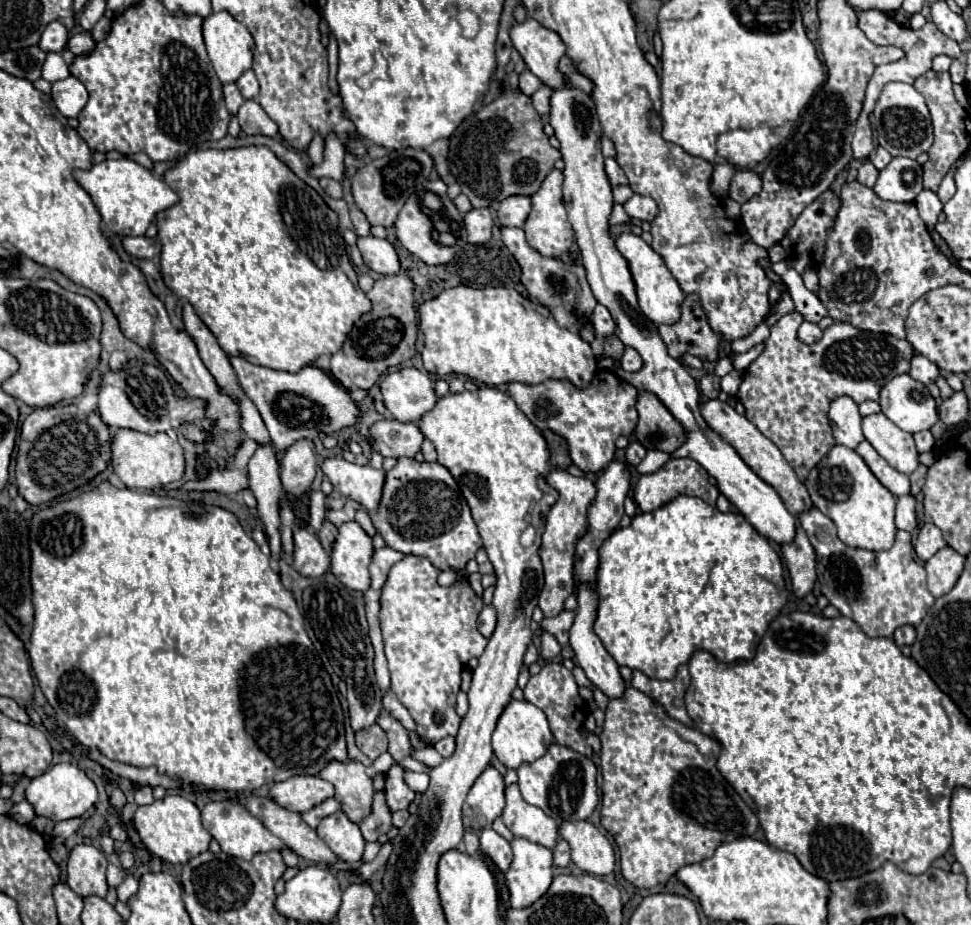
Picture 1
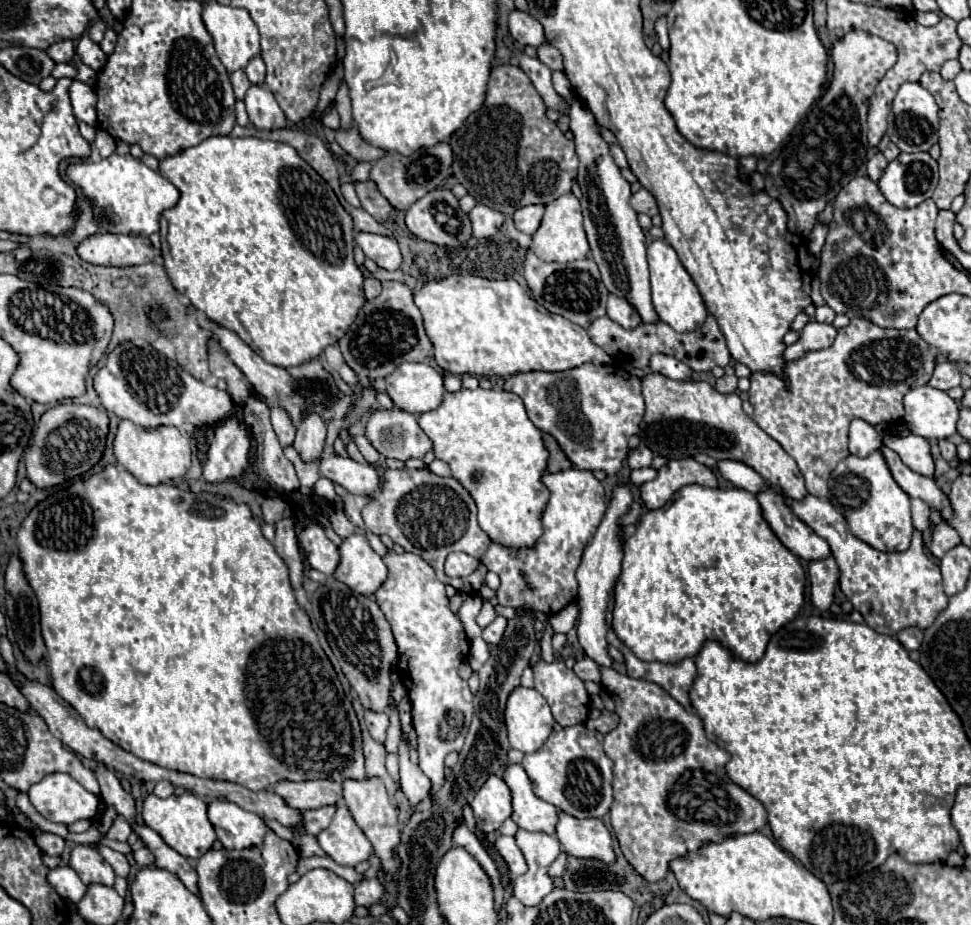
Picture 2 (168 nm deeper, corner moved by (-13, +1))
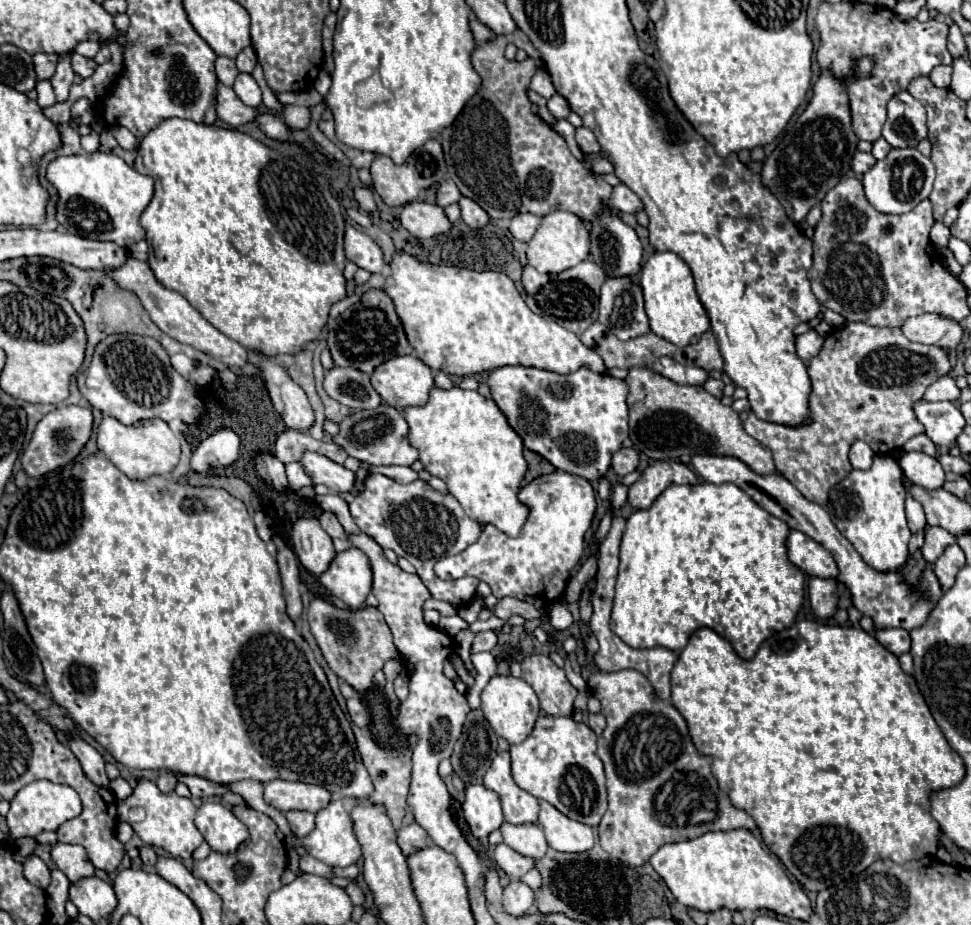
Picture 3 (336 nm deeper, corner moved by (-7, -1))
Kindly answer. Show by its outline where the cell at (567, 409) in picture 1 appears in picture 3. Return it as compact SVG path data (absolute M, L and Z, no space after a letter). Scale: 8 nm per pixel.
M504 366L490 372L488 382L492 400L506 414L510 426L522 436L528 450L538 452L558 470L582 476L590 482L600 480L612 464L612 454L622 448L628 436L628 384L610 374L596 374L590 368L580 368L572 374L556 374L538 368Z

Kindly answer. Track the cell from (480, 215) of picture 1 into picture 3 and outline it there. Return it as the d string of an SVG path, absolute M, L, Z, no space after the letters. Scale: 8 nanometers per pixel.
M460 198L460 208L462 208L462 220L470 226L470 228L482 228L490 222L490 216L470 198Z

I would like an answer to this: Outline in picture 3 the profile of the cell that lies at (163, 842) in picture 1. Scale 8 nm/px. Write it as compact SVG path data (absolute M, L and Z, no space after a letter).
M138 780L132 796L118 802L118 818L128 822L146 844L164 848L174 858L192 858L192 852L204 842L204 836L194 824L194 816L196 806L190 798L182 798L176 792L164 794L150 780Z

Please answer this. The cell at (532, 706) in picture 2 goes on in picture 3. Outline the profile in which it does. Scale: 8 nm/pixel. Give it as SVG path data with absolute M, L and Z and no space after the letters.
M494 676L488 682L488 686L482 692L482 710L492 730L500 738L506 738L510 744L522 744L540 716L536 692L522 678L514 678L514 676Z

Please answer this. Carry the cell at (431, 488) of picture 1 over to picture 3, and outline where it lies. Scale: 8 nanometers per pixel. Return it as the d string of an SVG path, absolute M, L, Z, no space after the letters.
M370 474L366 478L364 492L354 496L350 502L350 512L364 534L374 538L382 548L390 548L398 556L404 556L416 568L432 598L450 602L454 608L460 608L476 596L480 580L462 578L458 582L444 582L432 570L440 556L460 554L480 536L480 524L468 518L452 494L440 494L420 478L410 484L398 484L384 474Z

